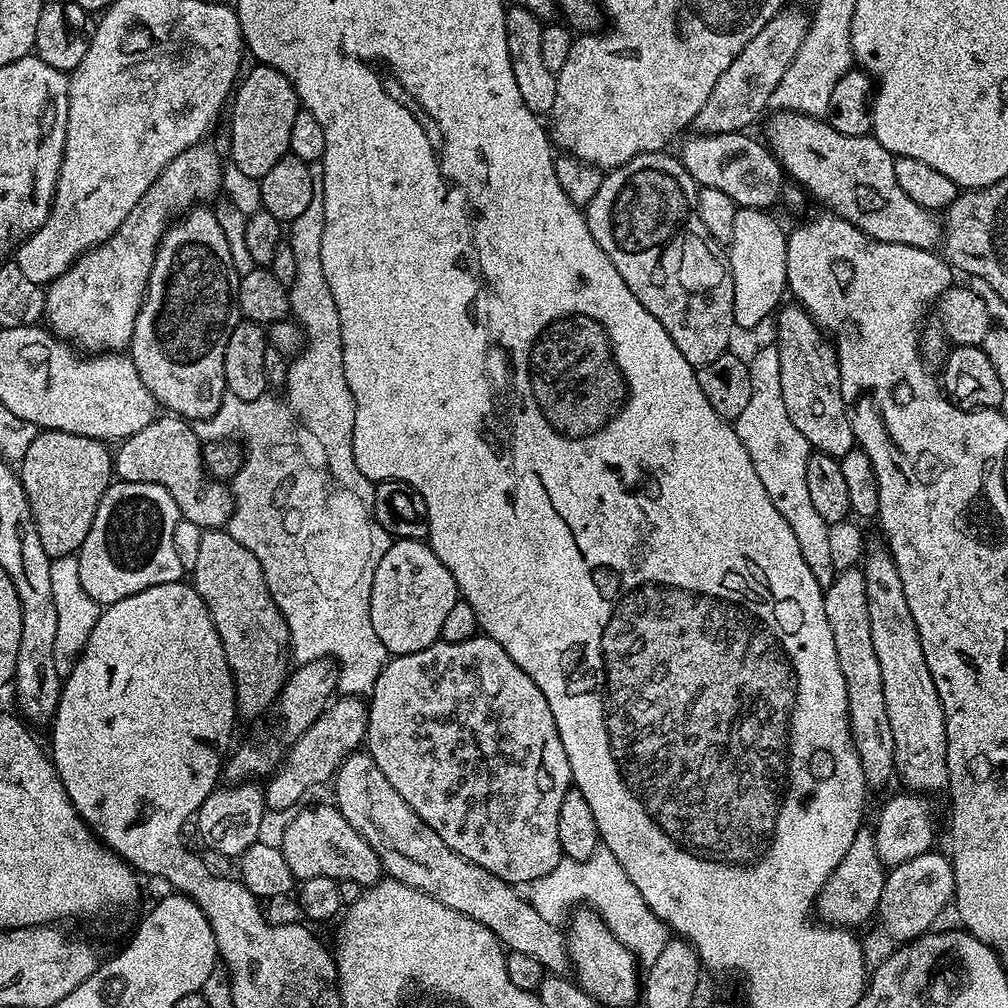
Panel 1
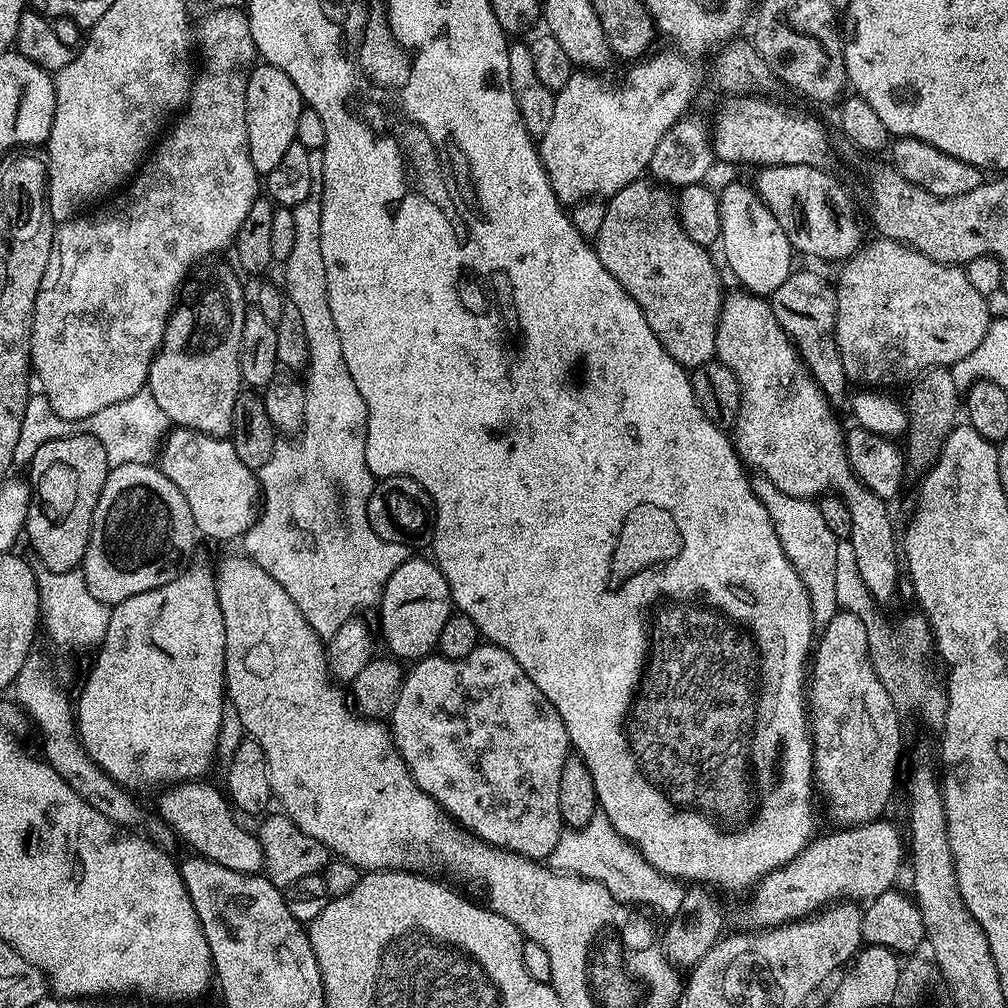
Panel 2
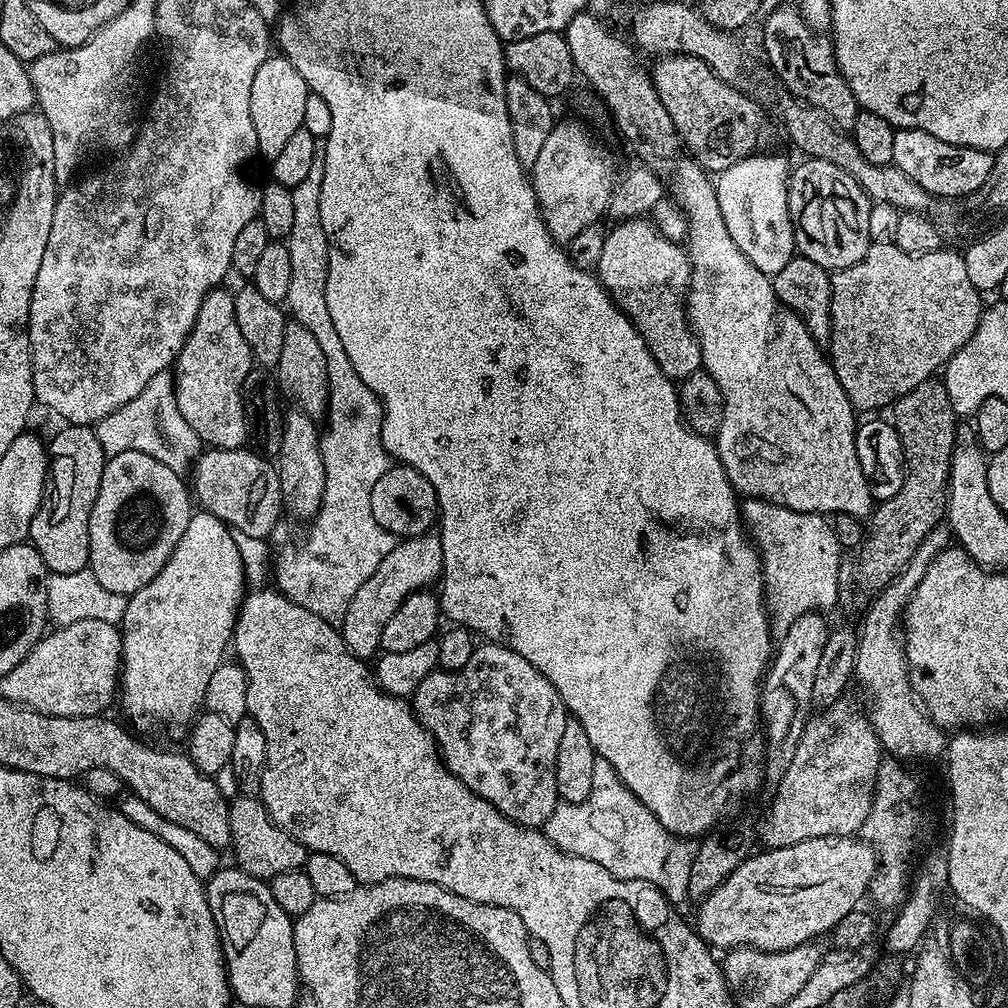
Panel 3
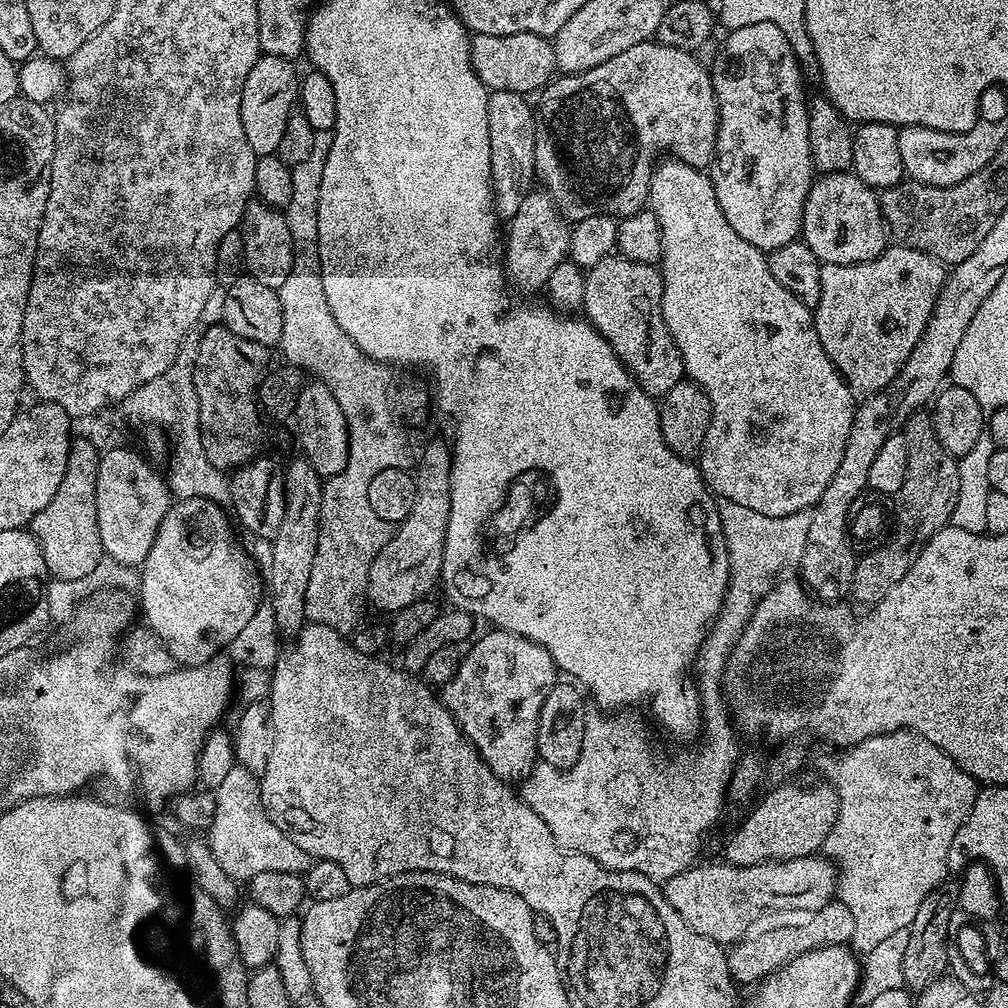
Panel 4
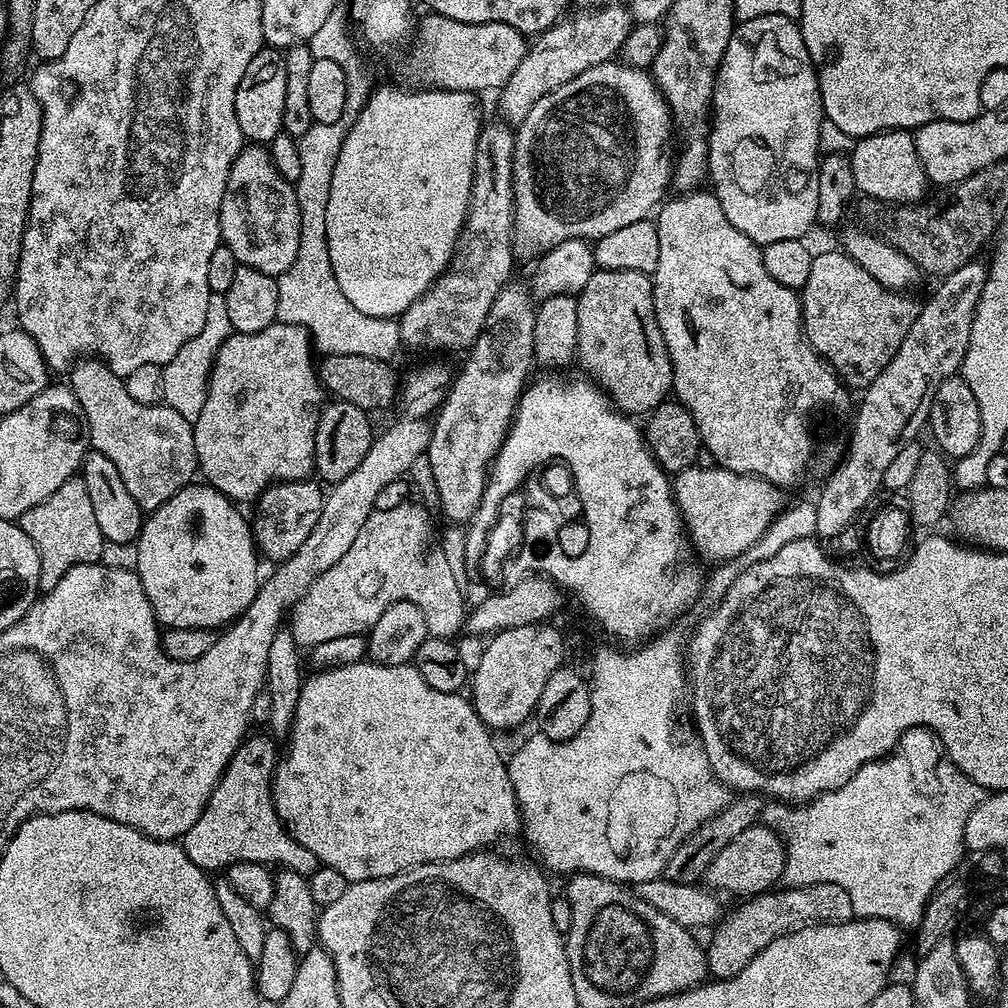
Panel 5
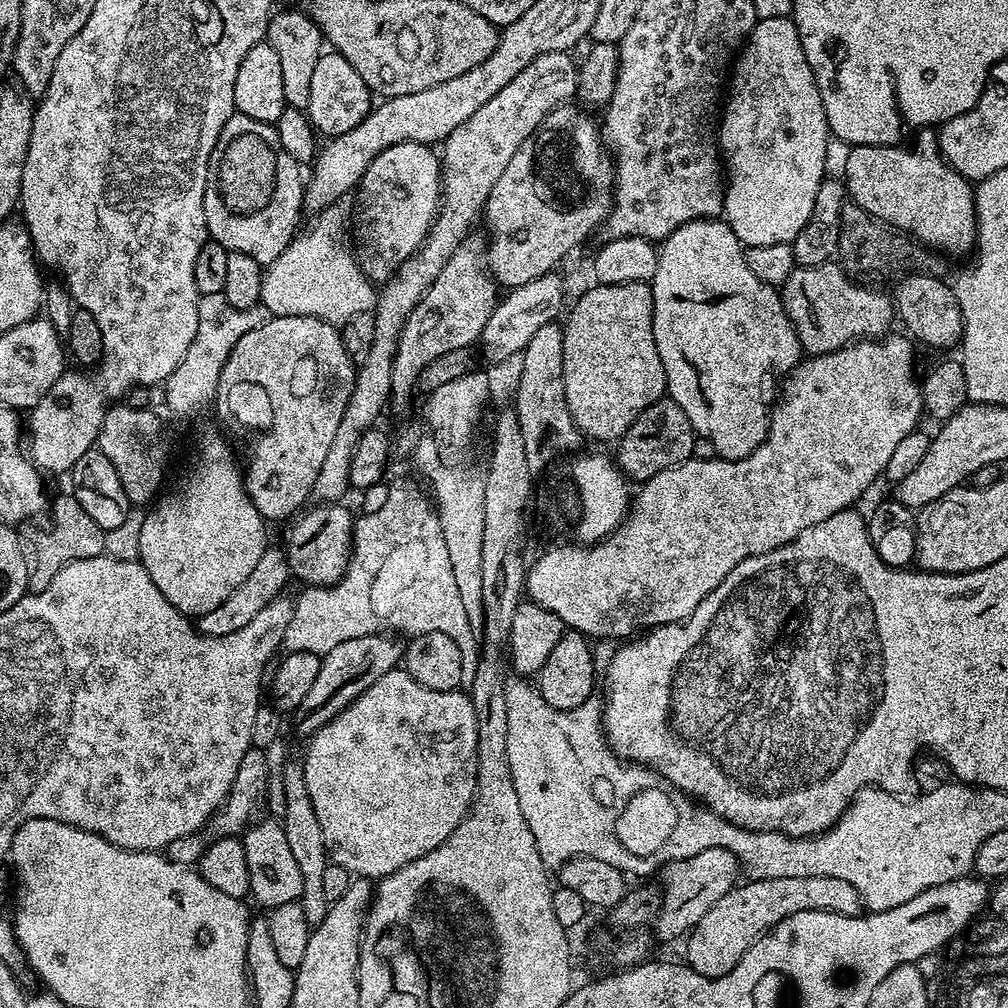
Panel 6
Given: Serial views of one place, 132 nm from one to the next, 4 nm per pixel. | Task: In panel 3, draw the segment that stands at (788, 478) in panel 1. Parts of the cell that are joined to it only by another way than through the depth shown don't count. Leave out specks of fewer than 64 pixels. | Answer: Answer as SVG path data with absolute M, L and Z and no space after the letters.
M748 498L740 504L740 518L744 521L747 535L760 554L760 567L764 570L764 598L770 617L770 627L777 637L784 636L786 630L790 630L792 623L802 614L835 606L836 599L842 591L842 549L831 523L821 513L799 512L769 500Z

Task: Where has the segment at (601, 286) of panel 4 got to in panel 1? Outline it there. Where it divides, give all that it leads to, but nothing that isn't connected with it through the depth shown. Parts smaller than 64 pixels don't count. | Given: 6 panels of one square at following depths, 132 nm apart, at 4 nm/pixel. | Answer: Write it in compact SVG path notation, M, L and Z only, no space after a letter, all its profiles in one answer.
M667 151L647 152L641 156L630 158L630 162L626 162L622 166L611 169L605 175L602 186L598 186L598 194L594 194L594 198L586 205L586 219L590 226L590 234L594 234L594 242L598 242L598 246L602 246L602 250L606 254L606 258L610 258L610 262L614 262L614 270L618 270L618 274L622 274L622 282L626 282L626 286L630 286L630 290L634 294L634 298L638 298L638 302L642 302L642 306L646 306L646 310L650 310L650 314L654 314L654 318L658 318L658 322L662 322L662 330L666 330L666 334L670 334L670 342L674 342L674 346L678 346L678 350L682 350L682 358L686 358L686 362L690 362L693 368L701 368L706 362L714 362L714 358L718 358L718 354L729 351L732 340L732 332L736 328L736 319L734 318L734 278L732 271L728 268L728 257L722 251L721 245L714 240L709 240L706 234L706 225L702 223L702 218L698 215L698 185L696 179L691 176L675 155L668 156Z

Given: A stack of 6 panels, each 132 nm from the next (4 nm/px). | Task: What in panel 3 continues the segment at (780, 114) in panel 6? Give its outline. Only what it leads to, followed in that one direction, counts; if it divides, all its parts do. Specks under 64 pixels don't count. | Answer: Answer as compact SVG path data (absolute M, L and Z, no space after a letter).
M757 154L747 156L734 166L722 170L715 177L716 193L718 194L718 207L722 209L722 218L726 222L726 230L730 230L730 238L734 238L738 250L762 270L762 274L773 276L797 255L796 239L794 238L794 226L790 218L790 206L788 205L788 178L790 175L790 163L784 156L764 156Z

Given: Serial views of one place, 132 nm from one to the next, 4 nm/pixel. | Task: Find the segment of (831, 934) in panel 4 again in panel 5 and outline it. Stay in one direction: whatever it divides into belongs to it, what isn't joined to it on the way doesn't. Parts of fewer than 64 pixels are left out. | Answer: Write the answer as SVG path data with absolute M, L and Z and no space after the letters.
M815 884L805 888L784 886L779 890L761 892L740 902L727 916L728 913L715 925L712 941L706 944L708 970L718 980L729 980L742 974L759 952L766 950L770 942L785 932L810 924L845 924L853 919L850 894L837 884Z

